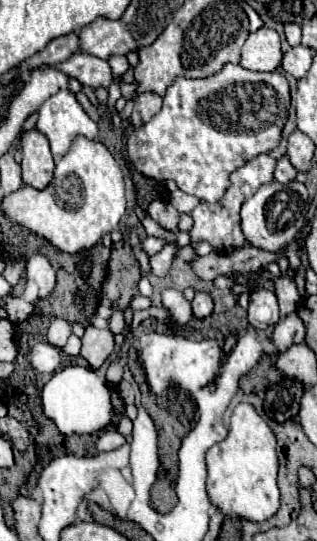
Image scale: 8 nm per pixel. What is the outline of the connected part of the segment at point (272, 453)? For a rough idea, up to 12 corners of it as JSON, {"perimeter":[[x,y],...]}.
{"perimeter":[[240,403],[206,453],[224,515],[262,523],[280,507],[276,437]]}

